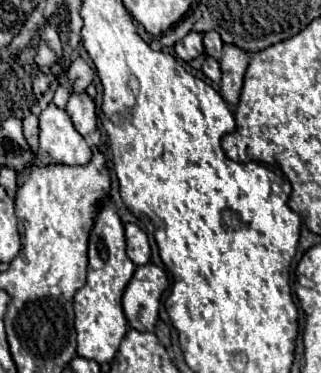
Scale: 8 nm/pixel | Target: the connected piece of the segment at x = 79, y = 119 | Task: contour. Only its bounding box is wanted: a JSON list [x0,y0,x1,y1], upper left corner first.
[66,93,96,135]

